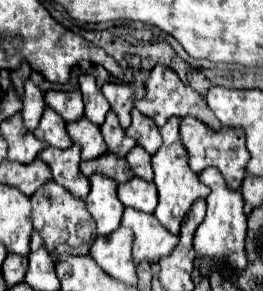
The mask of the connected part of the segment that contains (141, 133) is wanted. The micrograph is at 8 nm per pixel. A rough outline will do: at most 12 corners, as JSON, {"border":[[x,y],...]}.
{"border":[[132,110],[132,124],[126,130],[148,154],[162,144],[158,126]]}

